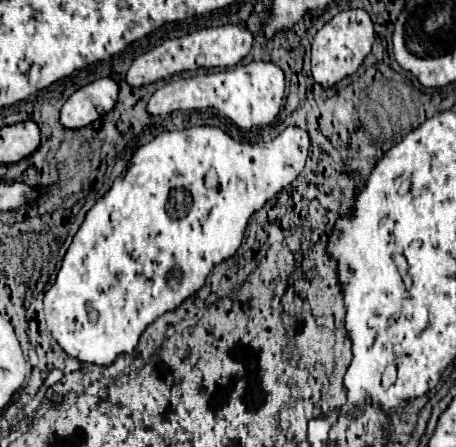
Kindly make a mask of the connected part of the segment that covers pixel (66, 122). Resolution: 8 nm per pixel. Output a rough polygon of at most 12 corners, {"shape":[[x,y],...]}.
{"shape":[[99,78],[61,108],[65,128],[83,128],[117,104],[119,84]]}

